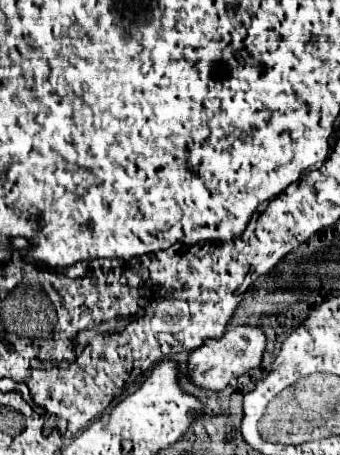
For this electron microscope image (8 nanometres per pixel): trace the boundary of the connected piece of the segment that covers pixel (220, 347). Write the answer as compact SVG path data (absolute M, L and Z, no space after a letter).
M236 325L228 329L220 339L206 339L202 347L194 349L188 357L188 369L192 383L202 389L220 391L232 379L238 379L250 369L256 369L262 363L262 353L266 347L266 335L262 325Z

